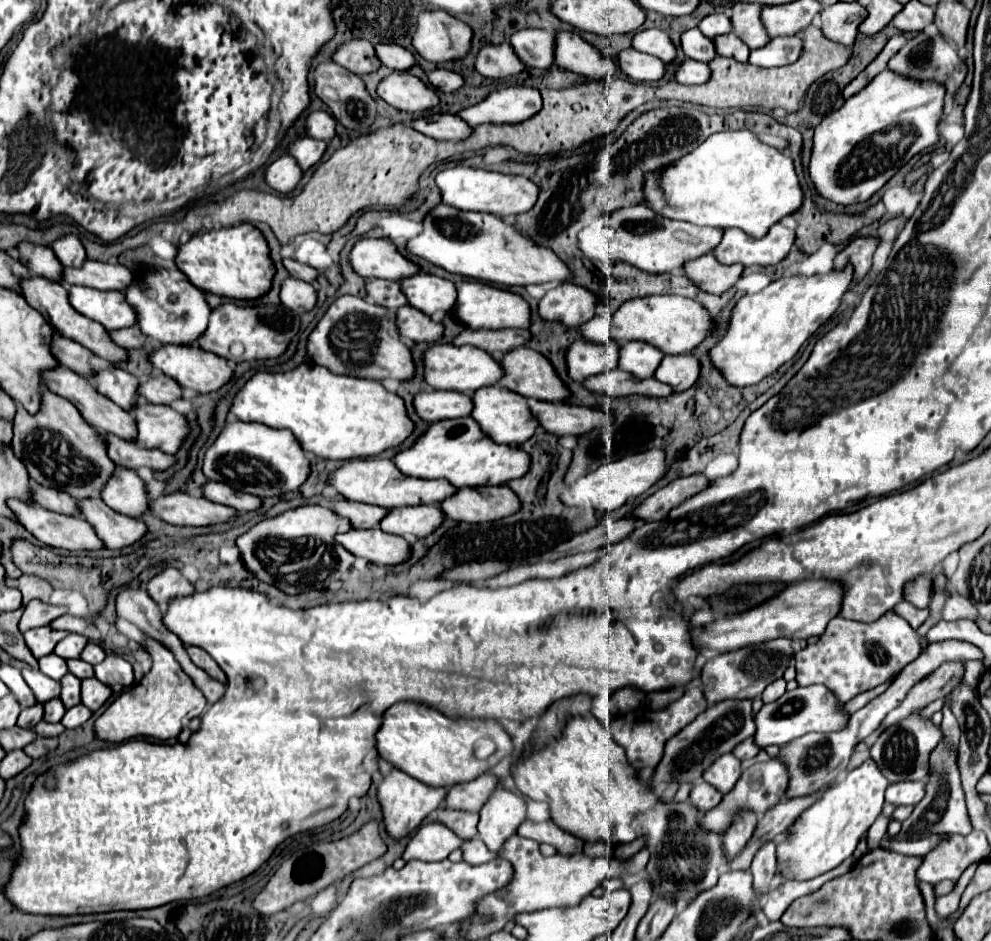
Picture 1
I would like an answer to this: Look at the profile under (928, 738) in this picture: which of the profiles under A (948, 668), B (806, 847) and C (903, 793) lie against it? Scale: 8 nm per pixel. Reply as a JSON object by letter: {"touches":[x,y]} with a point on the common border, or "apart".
{"A":{"touches":[896,721]},"B":{"touches":[879,769]},"C":{"touches":[907,779]}}

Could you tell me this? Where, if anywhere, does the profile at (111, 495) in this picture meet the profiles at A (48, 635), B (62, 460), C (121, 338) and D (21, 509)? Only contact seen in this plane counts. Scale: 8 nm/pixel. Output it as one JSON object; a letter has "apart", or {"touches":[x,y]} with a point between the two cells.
{"A":"apart","B":{"touches":[107,480]},"C":"apart","D":"apart"}

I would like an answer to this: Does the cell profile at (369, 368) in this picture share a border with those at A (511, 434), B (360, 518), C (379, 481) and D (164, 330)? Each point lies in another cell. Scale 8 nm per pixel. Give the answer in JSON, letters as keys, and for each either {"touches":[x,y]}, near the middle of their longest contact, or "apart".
{"A":"apart","B":"apart","C":"apart","D":"apart"}

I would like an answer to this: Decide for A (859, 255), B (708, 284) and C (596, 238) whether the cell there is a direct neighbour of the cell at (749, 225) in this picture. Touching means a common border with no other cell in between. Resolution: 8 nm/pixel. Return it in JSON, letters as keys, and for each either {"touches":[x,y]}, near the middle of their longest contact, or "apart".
{"A":"apart","B":"apart","C":{"touches":[682,219]}}

